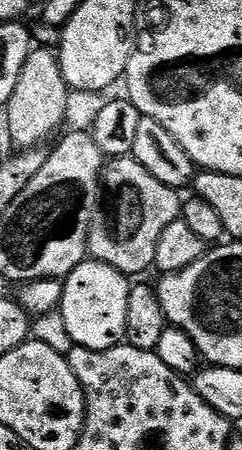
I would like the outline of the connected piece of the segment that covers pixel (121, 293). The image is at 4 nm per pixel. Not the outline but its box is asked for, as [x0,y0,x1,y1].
[58,259,129,350]

